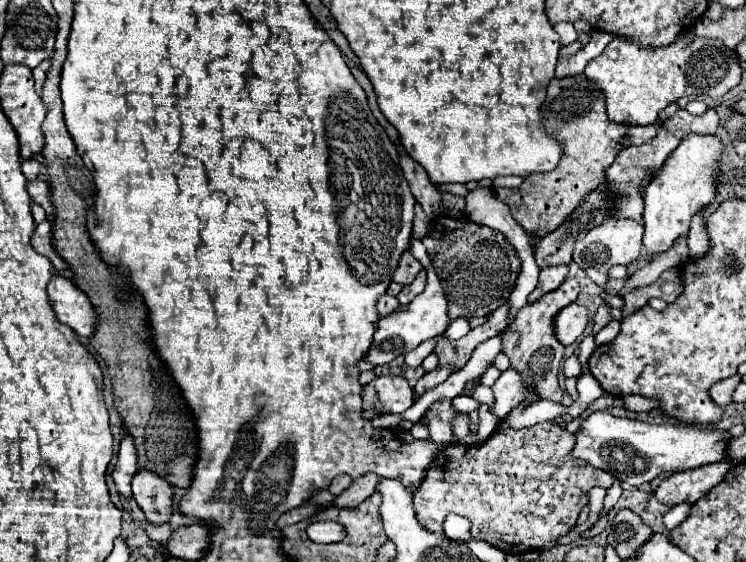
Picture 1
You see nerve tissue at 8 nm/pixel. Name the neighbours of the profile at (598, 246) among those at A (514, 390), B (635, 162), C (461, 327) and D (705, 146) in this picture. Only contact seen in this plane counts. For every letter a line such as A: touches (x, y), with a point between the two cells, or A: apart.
A: apart
B: touches (626, 219)
C: apart
D: touches (642, 237)

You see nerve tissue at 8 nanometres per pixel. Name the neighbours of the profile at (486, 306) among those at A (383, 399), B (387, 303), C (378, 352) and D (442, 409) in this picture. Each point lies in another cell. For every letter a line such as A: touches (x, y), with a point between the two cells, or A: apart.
A: apart
B: apart
C: touches (438, 278)
D: apart

